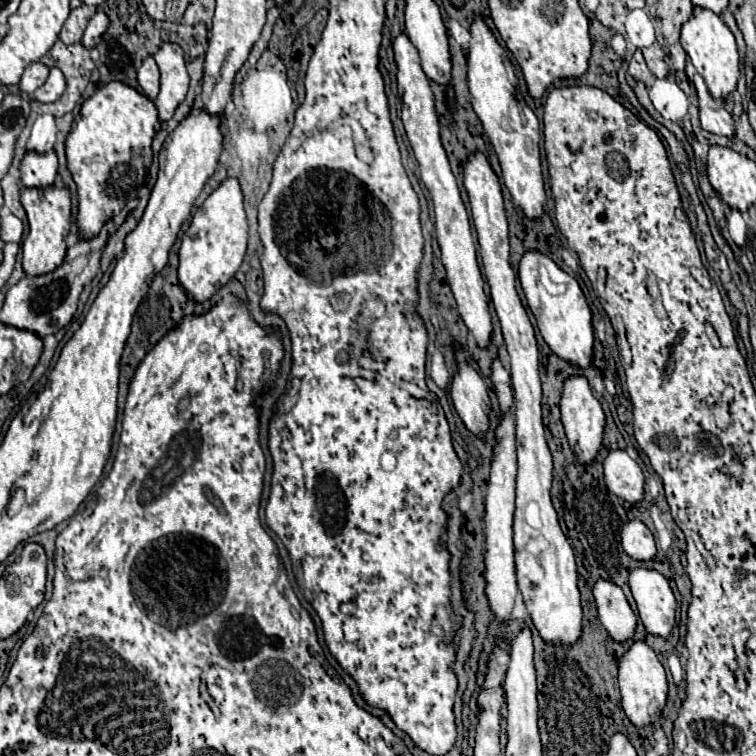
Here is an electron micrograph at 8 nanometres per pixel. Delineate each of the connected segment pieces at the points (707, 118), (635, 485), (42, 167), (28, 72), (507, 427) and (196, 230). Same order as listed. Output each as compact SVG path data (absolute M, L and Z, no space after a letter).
M695 74L695 78L691 80L693 88L697 90L697 98L699 98L699 114L701 114L701 126L707 132L713 134L721 134L727 138L733 138L733 118L731 114L723 108L723 104L719 104L717 100L713 100L713 96L709 94L705 80Z
M611 450L603 462L607 488L629 504L645 498L645 476L639 464L625 450Z
M27 152L21 162L21 184L23 186L51 186L57 178L57 156L55 152L37 154Z
M33 62L31 66L25 68L23 76L21 76L21 82L19 82L19 90L21 92L35 92L39 86L43 86L43 82L47 80L47 74L49 74L49 68L41 62Z
M497 360L491 366L491 376L495 382L495 392L501 404L503 420L499 428L495 430L495 436L499 438L495 446L495 456L491 464L491 476L489 476L489 488L487 488L487 500L485 500L485 534L487 534L487 554L485 554L485 580L487 580L487 598L491 604L493 614L509 622L509 614L515 606L517 596L517 580L515 580L515 564L513 564L513 512L515 512L515 476L517 476L517 458L515 458L515 420L511 414L513 406L513 392L509 388L509 372L503 368L503 364Z
M227 178L209 198L197 208L189 228L183 234L179 248L179 284L195 302L205 302L215 296L237 274L247 250L247 218L243 210L243 194L235 178Z

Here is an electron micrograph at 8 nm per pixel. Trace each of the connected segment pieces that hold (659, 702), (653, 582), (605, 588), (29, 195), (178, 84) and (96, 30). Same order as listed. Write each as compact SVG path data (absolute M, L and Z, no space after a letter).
M633 642L627 654L619 660L619 688L621 688L623 710L633 726L645 728L661 716L669 692L665 668L645 642Z
M635 568L629 574L629 586L645 630L653 636L669 638L675 628L677 600L667 578L657 570Z
M597 580L593 588L599 620L605 630L617 642L627 642L633 638L637 628L637 616L631 610L623 590L607 580Z
M61 186L51 188L21 188L21 204L29 218L29 234L21 244L21 264L27 276L43 276L51 270L57 270L63 264L67 254L67 234L71 218L71 200L69 192Z
M163 44L153 56L161 70L161 92L155 98L159 120L171 120L177 106L185 100L189 90L189 74L183 60L183 50L175 44Z
M97 10L95 16L89 20L89 24L87 24L87 28L85 28L83 46L87 46L87 48L97 46L99 40L101 40L101 36L103 36L103 32L107 32L109 24L111 24L111 22L109 22L109 16L107 16L105 12Z

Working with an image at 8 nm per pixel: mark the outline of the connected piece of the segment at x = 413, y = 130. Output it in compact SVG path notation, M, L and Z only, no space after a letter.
M399 34L393 42L395 50L395 62L397 62L397 90L401 96L401 120L407 132L407 138L411 142L411 148L415 152L415 158L419 162L421 170L421 180L427 186L431 198L433 198L433 210L435 210L435 228L437 228L437 242L441 246L441 260L447 270L447 280L453 290L453 296L457 300L459 314L477 340L479 348L487 348L491 344L493 336L493 324L491 324L491 314L489 314L489 304L487 296L483 292L483 278L477 266L477 252L475 244L471 238L471 226L469 226L469 216L465 212L465 206L459 196L459 188L455 182L455 176L449 168L447 154L441 146L439 138L439 120L435 114L435 104L433 104L433 92L429 88L429 80L425 72L421 70L419 64L419 54L415 46L409 42L407 34Z

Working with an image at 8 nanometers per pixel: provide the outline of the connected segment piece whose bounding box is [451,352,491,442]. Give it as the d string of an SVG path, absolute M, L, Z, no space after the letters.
M457 352L459 374L453 376L451 382L451 398L455 410L469 432L485 442L489 432L489 414L491 414L491 400L487 394L487 384L483 378L467 364L465 356Z

